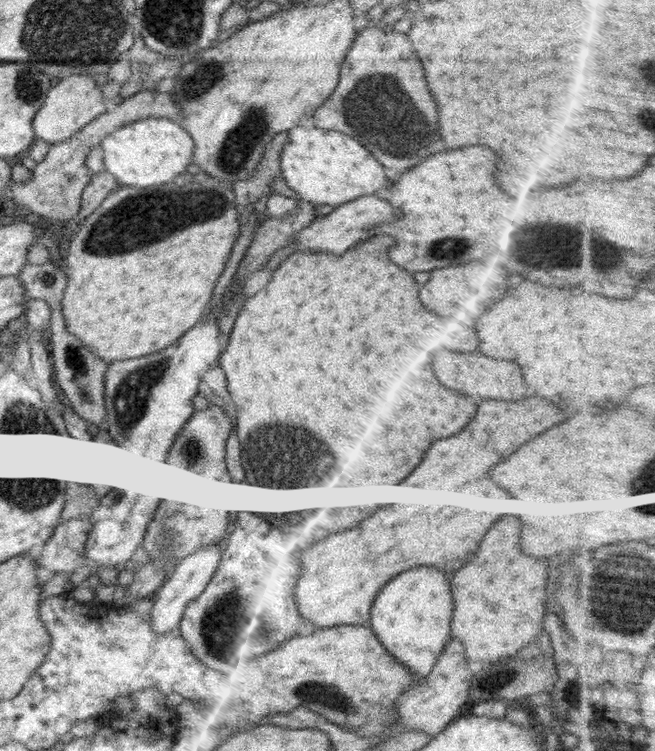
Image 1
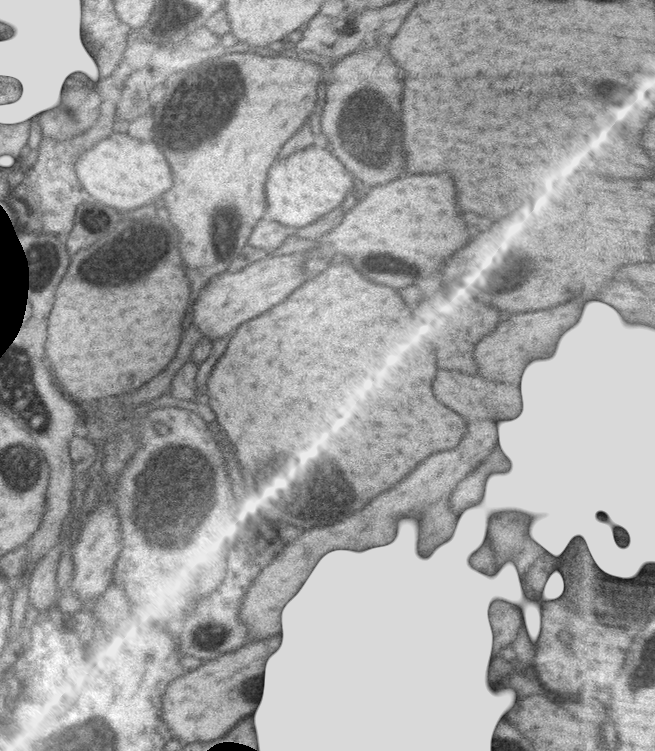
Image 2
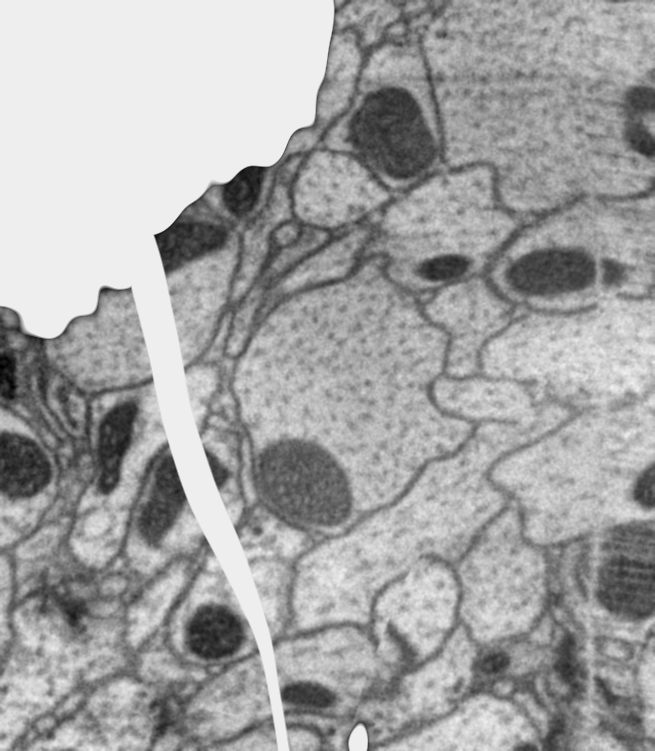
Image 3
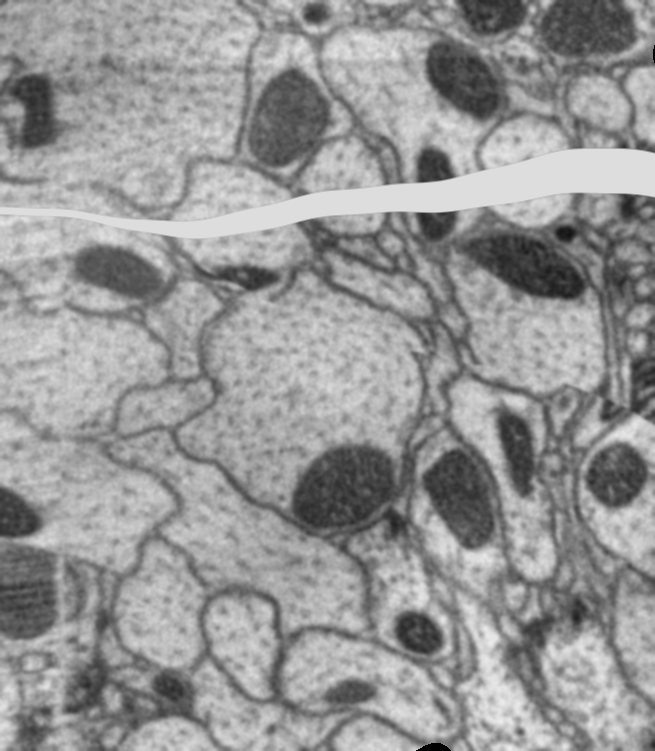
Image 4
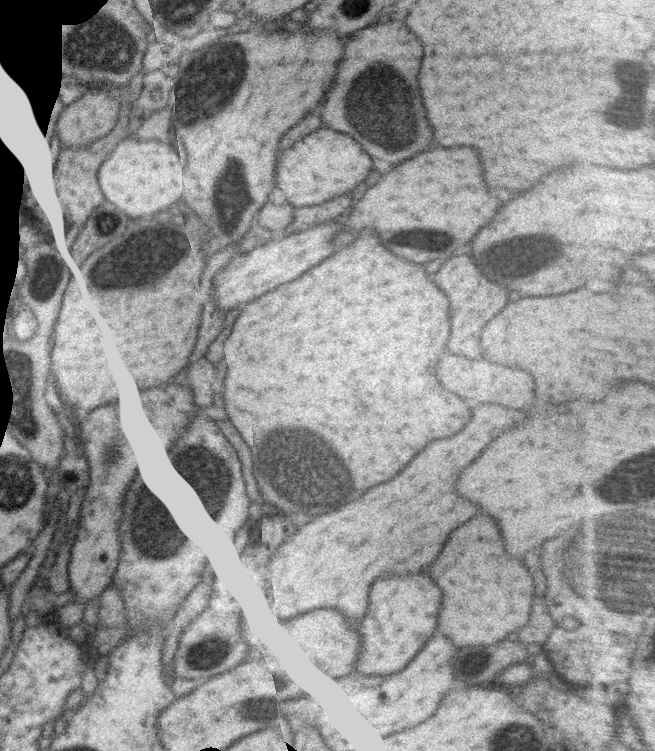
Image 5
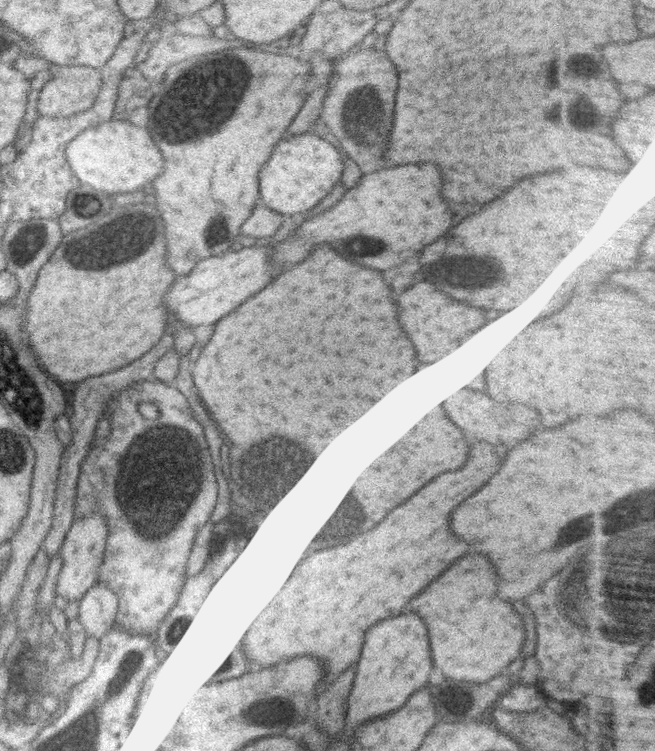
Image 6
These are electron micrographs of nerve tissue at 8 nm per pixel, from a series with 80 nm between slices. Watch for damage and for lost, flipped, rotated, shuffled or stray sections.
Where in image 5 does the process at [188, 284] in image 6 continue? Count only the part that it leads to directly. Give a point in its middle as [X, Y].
[249, 275]

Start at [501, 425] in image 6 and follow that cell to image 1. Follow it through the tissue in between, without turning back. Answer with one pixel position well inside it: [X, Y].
[477, 374]

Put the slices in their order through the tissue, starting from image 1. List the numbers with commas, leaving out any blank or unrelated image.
1, 3, 4, 5, 2, 6

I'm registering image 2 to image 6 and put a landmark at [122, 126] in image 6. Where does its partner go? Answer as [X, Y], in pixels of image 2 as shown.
[125, 138]

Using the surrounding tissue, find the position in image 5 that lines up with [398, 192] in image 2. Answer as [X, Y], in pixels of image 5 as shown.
[415, 167]

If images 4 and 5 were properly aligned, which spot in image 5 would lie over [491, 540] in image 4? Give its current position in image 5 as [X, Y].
[138, 547]

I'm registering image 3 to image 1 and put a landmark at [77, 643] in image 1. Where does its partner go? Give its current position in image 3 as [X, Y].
[51, 640]

